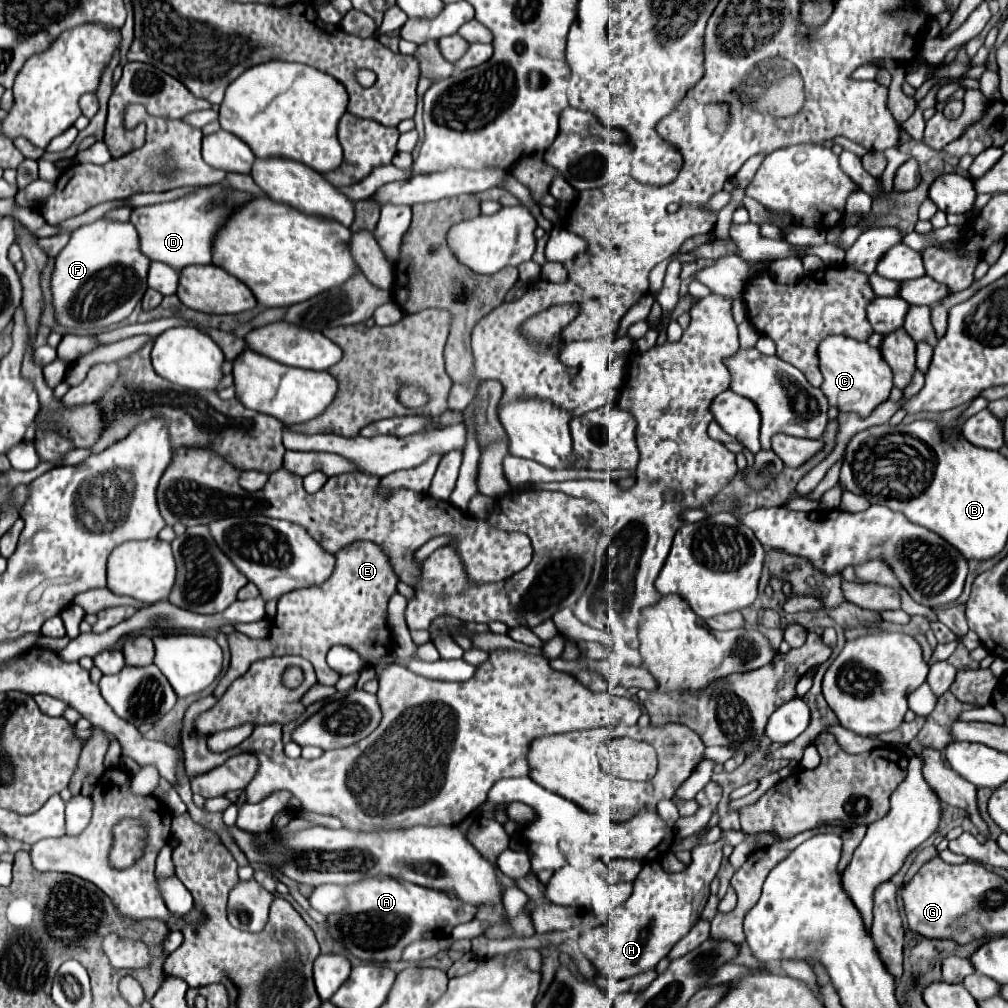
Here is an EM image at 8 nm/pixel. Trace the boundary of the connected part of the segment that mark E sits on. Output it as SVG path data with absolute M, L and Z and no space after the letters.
M355 541L339 549L335 559L337 563L333 575L327 581L321 585L295 589L279 599L279 611L267 639L249 639L237 631L229 635L231 665L225 677L221 677L213 693L215 697L221 697L225 689L239 675L243 675L253 661L263 657L301 655L313 663L319 683L335 685L339 673L335 673L325 661L325 655L333 645L345 643L347 647L359 651L367 665L373 665L377 657L391 649L391 631L387 625L383 625L383 613L387 613L387 601L397 591L399 579L395 577L387 555L371 541Z

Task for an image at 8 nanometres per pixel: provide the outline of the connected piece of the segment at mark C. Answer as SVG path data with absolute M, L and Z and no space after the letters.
M827 337L819 347L819 367L823 373L821 391L827 395L829 405L837 407L841 413L857 413L859 417L869 417L875 407L889 399L893 389L893 373L881 351L869 343L861 343L849 337Z

